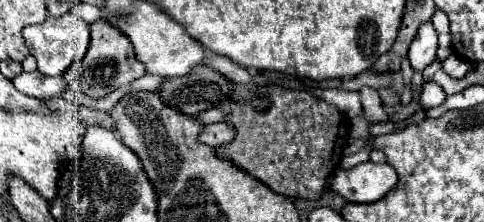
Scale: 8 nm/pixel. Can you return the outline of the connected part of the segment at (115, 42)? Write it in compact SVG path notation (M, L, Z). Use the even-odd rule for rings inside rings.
M98 20L90 24L90 46L88 46L88 54L84 56L84 62L74 62L72 68L68 68L68 72L64 74L64 80L68 82L68 90L84 92L86 96L98 100L108 96L116 88L134 82L144 74L146 74L144 64L136 60L130 40L108 22Z

